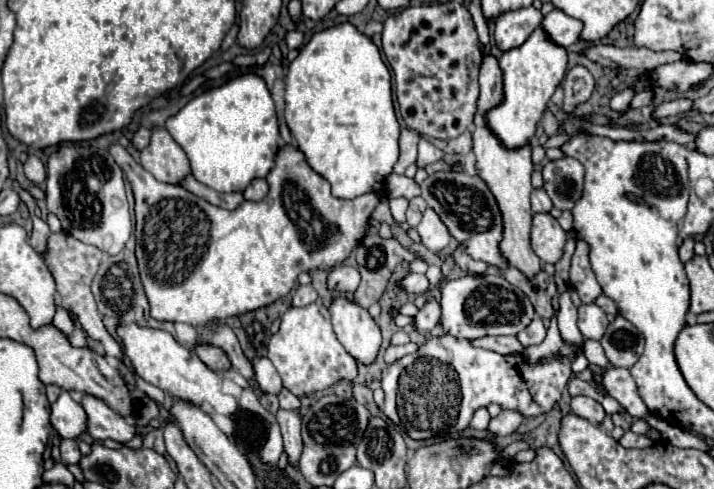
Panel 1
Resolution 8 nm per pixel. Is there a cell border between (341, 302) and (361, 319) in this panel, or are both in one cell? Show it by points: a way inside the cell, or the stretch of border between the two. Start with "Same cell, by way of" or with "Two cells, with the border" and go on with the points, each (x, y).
Same cell, by way of (359, 326), (363, 320)

